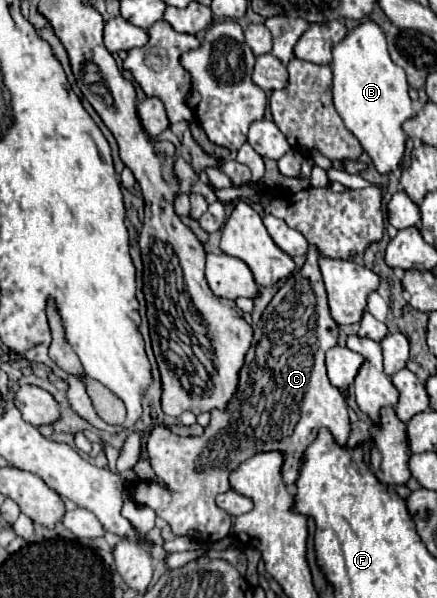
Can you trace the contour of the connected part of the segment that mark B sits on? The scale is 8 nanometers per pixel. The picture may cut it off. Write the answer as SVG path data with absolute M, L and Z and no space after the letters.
M365 21L359 27L355 27L353 31L349 31L349 35L333 47L333 87L331 89L333 89L333 103L335 103L339 117L343 119L345 127L359 139L361 147L369 155L373 167L381 175L389 175L391 171L397 171L405 159L407 135L403 131L403 123L407 119L413 119L417 113L415 113L413 103L407 93L407 89L409 89L407 75L399 65L395 65L391 61L389 51L387 51L385 33L381 31L379 25L375 25L373 21Z

